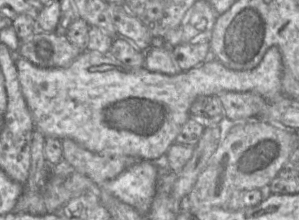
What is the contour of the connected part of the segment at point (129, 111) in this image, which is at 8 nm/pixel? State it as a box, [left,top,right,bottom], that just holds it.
[16,46,283,161]

